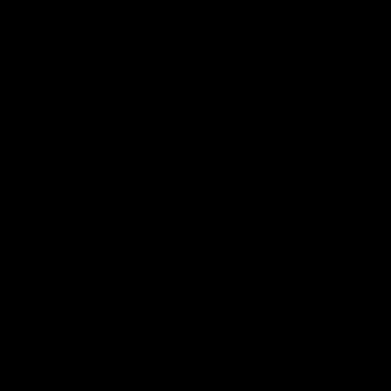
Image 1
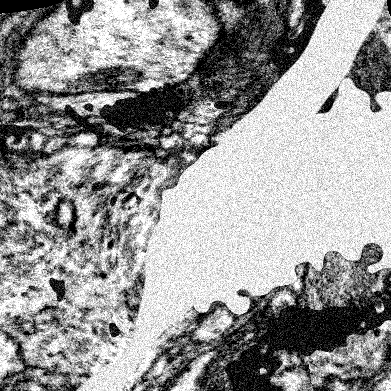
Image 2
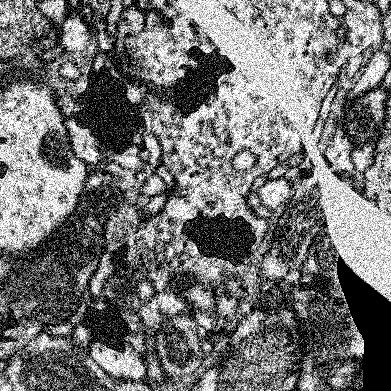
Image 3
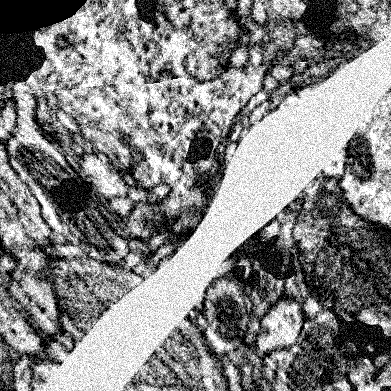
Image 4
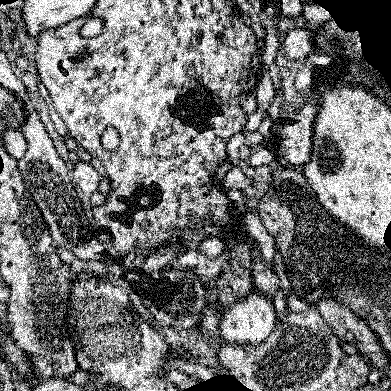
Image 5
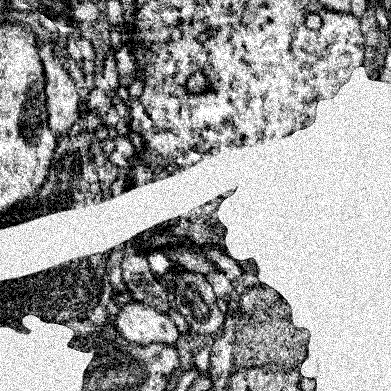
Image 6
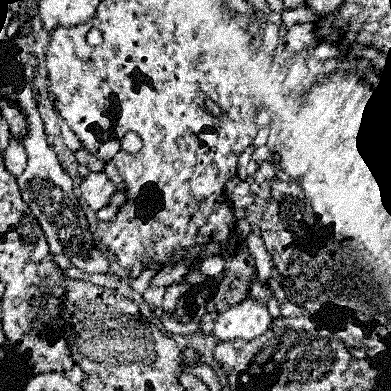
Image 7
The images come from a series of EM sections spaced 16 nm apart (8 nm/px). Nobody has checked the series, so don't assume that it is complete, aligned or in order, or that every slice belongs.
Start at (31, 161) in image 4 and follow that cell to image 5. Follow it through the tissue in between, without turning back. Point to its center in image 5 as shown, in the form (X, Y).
(47, 175)

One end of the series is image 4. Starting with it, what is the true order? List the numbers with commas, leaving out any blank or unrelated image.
4, 2, 6, 7, 5, 3

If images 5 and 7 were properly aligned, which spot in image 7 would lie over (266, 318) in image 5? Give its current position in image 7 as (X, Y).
(259, 321)

